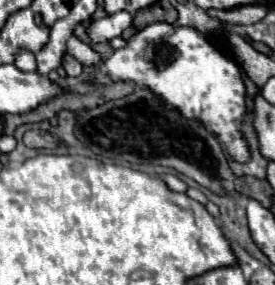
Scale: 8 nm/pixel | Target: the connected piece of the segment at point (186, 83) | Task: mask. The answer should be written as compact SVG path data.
M158 21L136 31L122 49L116 49L102 65L94 69L88 83L104 87L116 81L130 81L142 89L150 89L154 97L166 101L170 109L178 109L182 117L206 125L224 145L230 159L238 163L250 161L250 145L240 131L246 115L246 85L240 75L240 63L218 45L226 41L222 35L206 35L190 25Z

